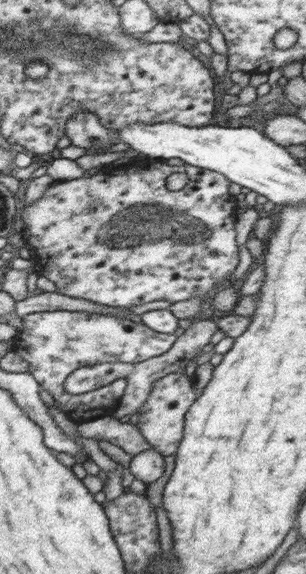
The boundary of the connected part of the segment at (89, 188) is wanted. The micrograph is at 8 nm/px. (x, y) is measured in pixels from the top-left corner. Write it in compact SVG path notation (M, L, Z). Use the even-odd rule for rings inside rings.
M154 162L154 164L144 164L144 166L130 166L130 168L116 169L110 174L96 173L89 177L77 178L76 180L56 181L48 187L42 198L34 204L24 207L19 214L24 219L22 234L24 240L35 248L35 261L37 262L37 273L39 276L46 276L56 285L56 291L60 294L97 302L98 304L130 308L130 306L140 306L156 300L168 300L174 305L183 300L190 300L197 296L208 294L213 289L214 284L224 280L225 276L234 272L238 264L238 244L236 244L236 230L234 230L234 206L236 199L232 200L228 186L231 182L219 172L206 170L194 165L182 164L182 166L172 166L167 163ZM174 172L185 172L189 181L182 190L168 190L167 178Z

